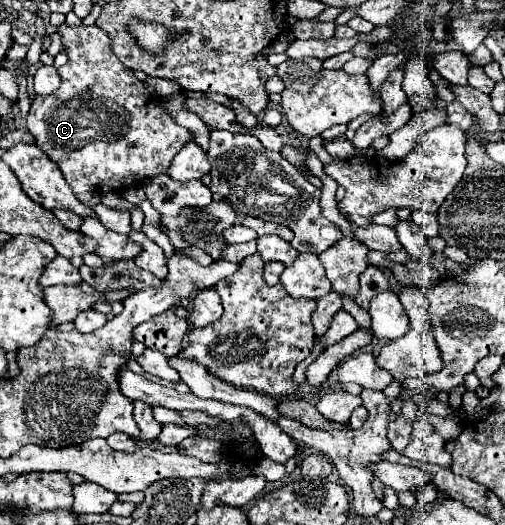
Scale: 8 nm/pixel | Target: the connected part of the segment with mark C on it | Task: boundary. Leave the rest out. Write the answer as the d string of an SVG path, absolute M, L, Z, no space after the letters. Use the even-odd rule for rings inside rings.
M66 23L58 25L56 31L62 37L62 47L68 53L68 63L58 69L62 85L48 97L36 97L26 115L26 127L36 137L36 145L58 165L62 175L74 193L94 193L102 195L116 191L132 183L144 183L146 179L166 173L172 157L184 147L186 141L192 141L192 133L186 127L180 127L174 119L168 117L164 101L148 93L142 81L124 67L110 49L110 39L96 25L90 27L70 27ZM110 119L124 119L122 125L110 125Z

